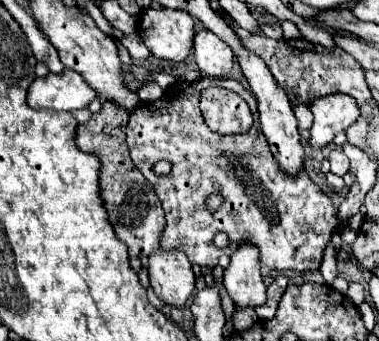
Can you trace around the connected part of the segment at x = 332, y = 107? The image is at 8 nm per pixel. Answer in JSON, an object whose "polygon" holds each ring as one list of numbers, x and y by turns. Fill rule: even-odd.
{"polygon":[[330,95,326,99,316,99,312,103,314,125,310,129,308,143,314,149,324,149,332,143,334,135,346,131,350,123,358,117,358,105,346,95]]}

